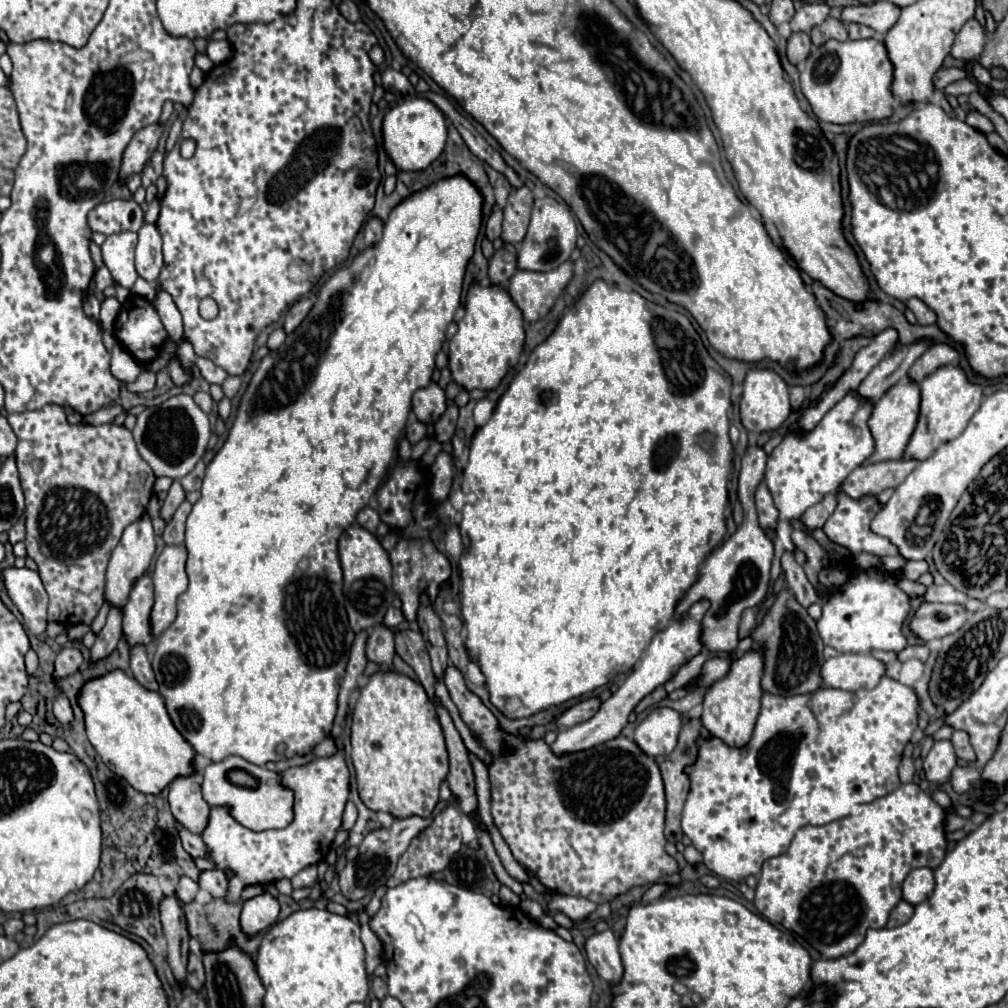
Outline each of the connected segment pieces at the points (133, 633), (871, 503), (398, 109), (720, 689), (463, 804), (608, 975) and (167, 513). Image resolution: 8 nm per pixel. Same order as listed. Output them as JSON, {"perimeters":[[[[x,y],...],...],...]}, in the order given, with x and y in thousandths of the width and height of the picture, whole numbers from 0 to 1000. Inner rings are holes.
{"perimeters":[[[[147,569],[139,571],[129,585],[129,593],[123,601],[123,629],[127,639],[139,635],[139,639],[151,637],[151,623],[147,623],[147,607],[151,605],[151,573]]],[[[831,488],[829,490],[829,506],[827,510],[817,518],[815,526],[819,528],[821,536],[825,536],[827,540],[831,542],[837,542],[839,546],[843,546],[845,552],[853,550],[853,548],[863,548],[871,554],[877,554],[877,552],[891,552],[891,544],[877,532],[871,532],[863,526],[863,518],[867,516],[867,512],[877,504],[877,500],[873,500],[871,492],[857,492],[853,496],[847,496],[843,494],[841,490],[837,488]]],[[[407,97],[395,105],[391,105],[383,115],[381,115],[381,147],[385,155],[389,157],[391,165],[395,169],[405,169],[413,171],[417,167],[423,167],[437,155],[442,143],[442,117],[438,109],[433,107],[431,101],[425,97]]],[[[740,647],[734,655],[726,657],[726,663],[718,675],[712,675],[706,679],[702,688],[698,690],[698,706],[696,706],[696,718],[698,722],[714,732],[724,742],[736,742],[744,736],[748,726],[748,716],[754,706],[754,667],[758,665],[758,659],[754,659],[754,651],[750,647]]],[[[431,692],[431,700],[437,712],[437,720],[442,732],[442,744],[444,744],[444,754],[446,754],[446,764],[444,764],[444,778],[450,790],[456,790],[456,802],[468,810],[468,804],[474,802],[472,794],[472,782],[470,782],[470,766],[464,754],[464,744],[458,738],[458,732],[444,708],[444,704],[437,698],[435,692]]],[[[599,923],[599,925],[591,925],[581,933],[581,946],[583,946],[583,954],[589,956],[589,960],[593,962],[593,966],[603,972],[605,976],[611,976],[611,972],[615,972],[615,964],[619,964],[617,960],[617,952],[613,946],[613,933],[609,929],[607,923]]],[[[173,476],[171,482],[169,482],[169,486],[167,486],[167,492],[165,492],[163,500],[161,500],[161,514],[163,514],[163,516],[169,516],[169,512],[173,510],[173,506],[175,506],[181,498],[183,498],[183,484],[179,482],[177,476]]]]}

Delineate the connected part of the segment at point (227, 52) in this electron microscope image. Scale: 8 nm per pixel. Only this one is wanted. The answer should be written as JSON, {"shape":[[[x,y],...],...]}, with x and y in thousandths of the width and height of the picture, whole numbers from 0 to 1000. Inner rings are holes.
{"shape":[[[208,40],[204,54],[208,56],[208,60],[212,63],[220,63],[230,56],[230,46],[228,46],[226,40],[218,40],[218,42],[216,40]]]}

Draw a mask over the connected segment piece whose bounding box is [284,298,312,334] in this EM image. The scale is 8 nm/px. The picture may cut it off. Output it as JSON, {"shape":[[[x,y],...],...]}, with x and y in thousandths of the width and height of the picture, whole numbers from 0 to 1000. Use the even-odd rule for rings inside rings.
{"shape":[[[300,296],[300,298],[296,298],[296,300],[286,308],[284,317],[282,317],[282,327],[284,327],[284,331],[292,329],[292,327],[298,323],[298,319],[304,315],[304,312],[308,310],[308,306],[310,306],[310,298],[308,298],[308,296]]]}

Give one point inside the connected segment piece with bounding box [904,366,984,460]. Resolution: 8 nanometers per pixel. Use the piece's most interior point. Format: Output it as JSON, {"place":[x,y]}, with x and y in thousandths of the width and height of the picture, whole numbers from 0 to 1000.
{"place":[940,395]}

